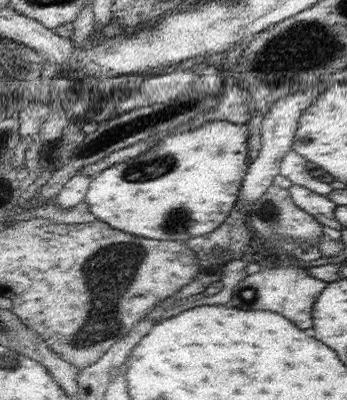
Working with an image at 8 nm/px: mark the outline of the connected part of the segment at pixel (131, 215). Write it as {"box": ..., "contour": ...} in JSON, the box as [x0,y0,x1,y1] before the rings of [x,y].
{"box":[87,120,251,242],"contour":[[[229,120],[207,122],[198,128],[167,136],[161,142],[162,144],[156,146],[154,150],[149,150],[136,158],[115,164],[97,175],[91,176],[93,179],[87,201],[91,204],[91,209],[96,213],[96,216],[104,222],[110,222],[114,228],[158,240],[189,242],[191,239],[210,234],[218,227],[222,227],[231,218],[231,214],[241,200],[244,182],[251,170],[251,126]]]}

